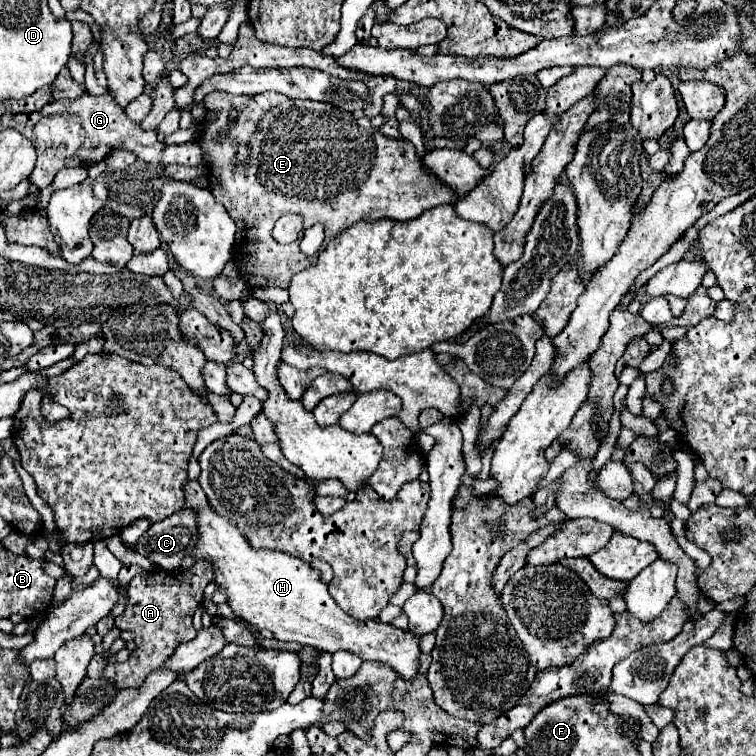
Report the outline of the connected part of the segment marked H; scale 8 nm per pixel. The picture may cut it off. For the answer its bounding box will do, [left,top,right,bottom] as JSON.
[181,480,421,680]

